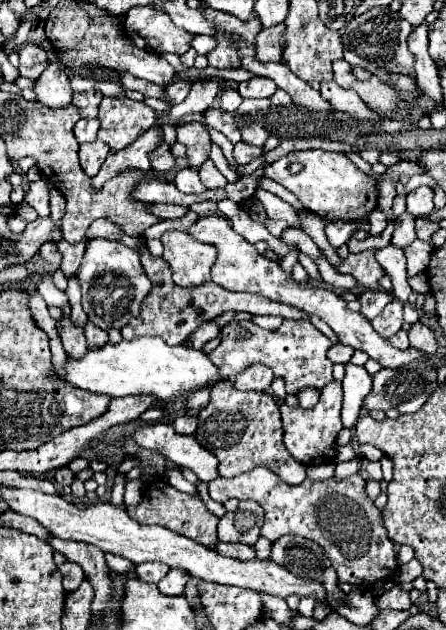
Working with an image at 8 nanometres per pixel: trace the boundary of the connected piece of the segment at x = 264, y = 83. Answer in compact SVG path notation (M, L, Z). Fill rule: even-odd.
M252 77L248 81L242 81L238 85L238 93L242 99L264 99L264 97L272 97L276 91L276 83L272 79L266 77Z

